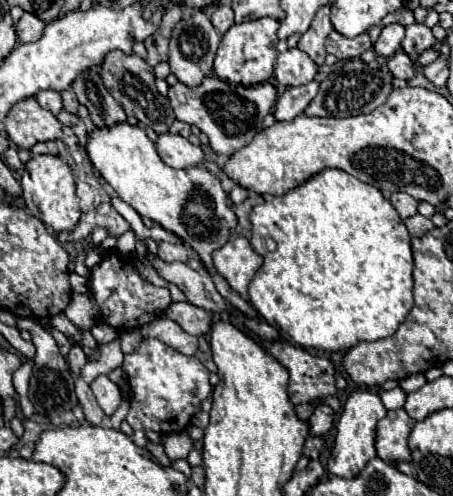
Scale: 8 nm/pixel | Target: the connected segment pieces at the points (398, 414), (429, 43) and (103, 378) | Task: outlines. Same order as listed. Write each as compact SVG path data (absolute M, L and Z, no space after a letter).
M405 409L389 411L375 427L377 457L381 457L385 463L391 463L391 465L397 465L401 457L409 461L411 451L409 451L407 439L413 425L415 421L405 413Z
M413 23L407 27L407 33L405 33L405 39L401 43L401 49L411 57L411 59L417 59L423 51L427 49L433 49L435 47L435 37L431 33L429 27L425 25L419 25L419 23Z
M99 375L93 385L91 385L93 393L95 393L95 399L99 403L99 407L103 409L103 413L107 417L111 417L115 413L115 409L119 407L121 403L121 391L119 387L107 379L107 375Z

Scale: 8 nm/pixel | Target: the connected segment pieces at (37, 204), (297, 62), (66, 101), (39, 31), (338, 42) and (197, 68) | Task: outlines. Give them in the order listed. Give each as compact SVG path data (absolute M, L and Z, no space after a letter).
M37 155L25 165L25 173L21 175L21 187L23 187L23 199L29 209L29 213L37 219L41 219L47 227L51 227L55 233L59 231L71 231L79 217L79 199L75 195L75 177L65 161L61 161L55 155Z
M295 47L295 49L287 49L277 57L275 79L283 87L293 87L293 85L303 85L313 81L317 71L319 67L315 65L315 61L307 53Z
M65 89L65 91L61 91L61 97L63 97L63 109L69 111L69 113L77 113L79 101L77 101L73 89Z
M23 13L23 17L21 17L19 23L15 25L17 41L19 41L19 43L37 41L37 39L43 35L43 27L45 27L45 23L43 23L41 19L37 19L33 13Z
M331 31L329 37L327 37L327 41L325 41L327 53L331 53L331 55L335 55L337 59L343 59L343 61L359 57L363 51L371 49L371 45L373 45L373 43L371 43L371 39L369 39L367 33L349 39L349 37L343 37L343 35L337 33L337 31Z
M195 11L185 15L173 29L173 37L169 43L169 65L171 73L185 83L187 87L197 87L211 71L213 71L213 59L219 47L221 35L209 21L209 17L203 11Z

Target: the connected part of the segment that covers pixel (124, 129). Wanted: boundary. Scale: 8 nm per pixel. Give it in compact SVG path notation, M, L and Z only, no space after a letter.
M119 123L113 129L95 129L89 135L87 151L91 163L125 203L129 203L141 217L159 223L163 229L185 241L199 255L199 261L209 271L215 289L235 309L255 317L255 311L249 307L249 303L239 293L235 293L213 267L211 255L231 237L231 231L237 225L237 215L231 209L229 195L225 195L219 179L211 171L205 167L189 167L179 171L171 169L161 161L155 143L145 135L145 131L129 123Z

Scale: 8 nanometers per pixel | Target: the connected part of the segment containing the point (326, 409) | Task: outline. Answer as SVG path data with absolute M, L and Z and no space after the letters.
M321 403L321 405L313 411L313 415L309 417L309 423L311 423L309 433L311 433L311 435L325 435L325 433L331 429L333 421L335 421L335 411L333 411L329 405Z

